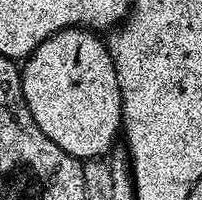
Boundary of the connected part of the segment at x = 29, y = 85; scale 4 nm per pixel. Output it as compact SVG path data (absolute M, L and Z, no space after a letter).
M65 28L52 34L40 46L36 46L33 54L26 57L21 65L22 89L28 102L28 110L32 110L32 118L36 118L36 126L60 146L70 156L83 162L105 157L115 147L122 126L122 95L116 78L114 63L105 39L101 40L97 31L89 28Z

